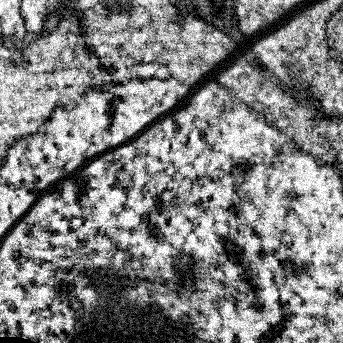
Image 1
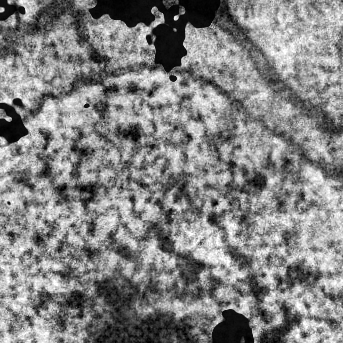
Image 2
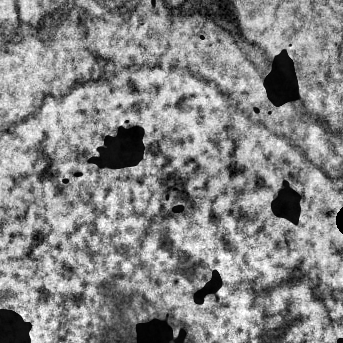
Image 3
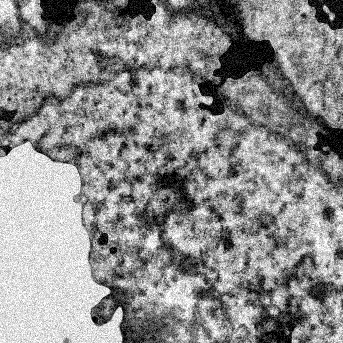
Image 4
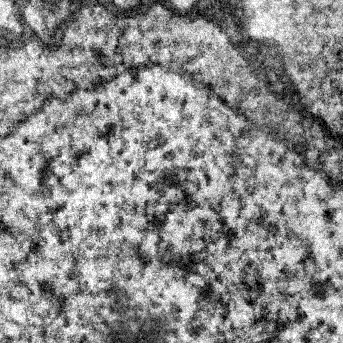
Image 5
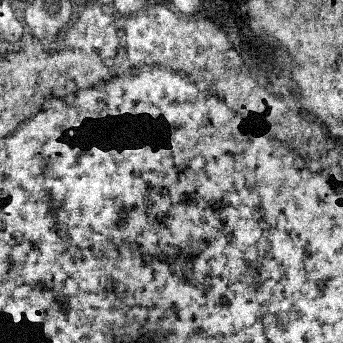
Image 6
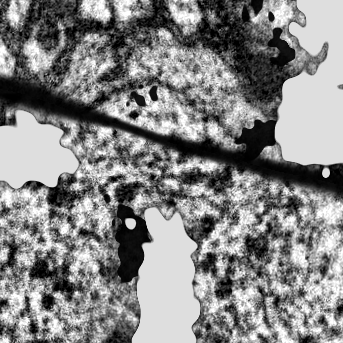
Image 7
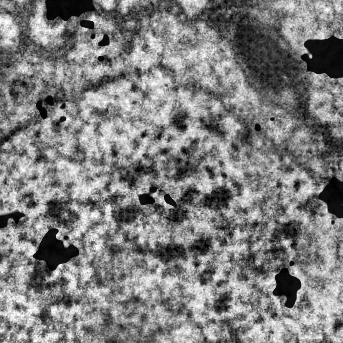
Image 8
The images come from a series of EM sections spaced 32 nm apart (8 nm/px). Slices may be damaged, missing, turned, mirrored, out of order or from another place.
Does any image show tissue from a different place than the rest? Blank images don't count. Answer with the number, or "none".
none

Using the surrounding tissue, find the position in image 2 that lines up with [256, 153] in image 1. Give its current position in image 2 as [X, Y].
[267, 165]

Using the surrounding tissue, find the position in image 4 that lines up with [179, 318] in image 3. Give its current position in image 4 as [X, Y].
[179, 318]

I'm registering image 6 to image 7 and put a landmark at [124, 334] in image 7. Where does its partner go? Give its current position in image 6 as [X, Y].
[123, 342]

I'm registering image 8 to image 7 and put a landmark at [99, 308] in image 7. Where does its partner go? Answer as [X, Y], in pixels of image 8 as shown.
[97, 319]

